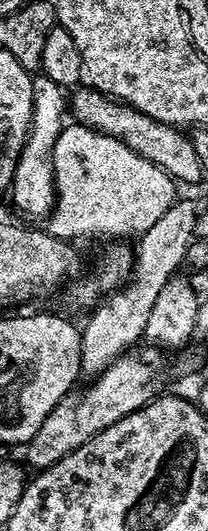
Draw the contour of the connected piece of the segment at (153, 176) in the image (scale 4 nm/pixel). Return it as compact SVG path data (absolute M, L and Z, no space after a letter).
M77 123L65 124L58 135L58 143L54 143L52 166L54 167L54 179L56 180L56 205L47 218L46 232L55 237L65 239L73 239L72 237L120 237L116 239L128 239L124 237L132 237L132 239L136 239L147 229L154 227L154 223L158 223L158 219L162 219L162 215L166 215L166 211L177 200L176 188L178 188L178 185L171 174L167 173L162 167L150 162L149 159L143 158L140 153L136 153L128 147L124 141L99 133L99 131L90 126Z

